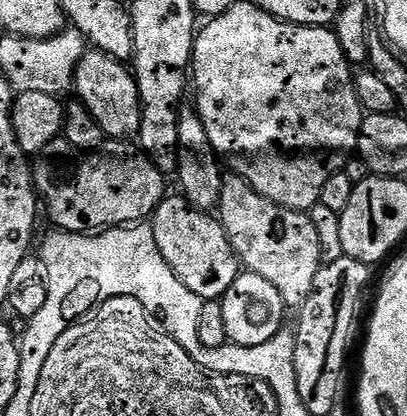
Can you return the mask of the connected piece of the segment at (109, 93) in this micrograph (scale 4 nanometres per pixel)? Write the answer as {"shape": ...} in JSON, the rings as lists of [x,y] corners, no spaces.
{"shape":[[[89,50],[77,64],[75,91],[89,107],[97,124],[109,136],[133,136],[142,131],[141,100],[137,96],[137,81],[122,61],[100,50]]]}

